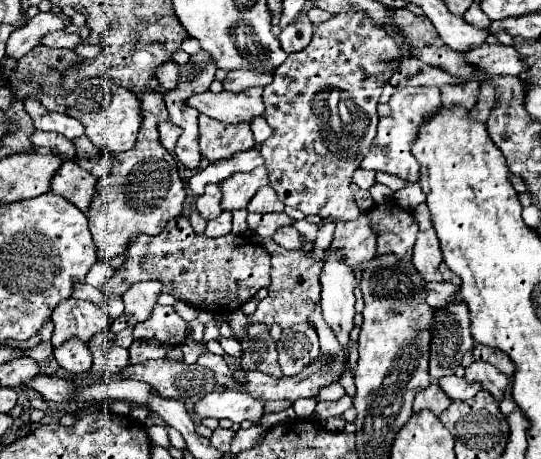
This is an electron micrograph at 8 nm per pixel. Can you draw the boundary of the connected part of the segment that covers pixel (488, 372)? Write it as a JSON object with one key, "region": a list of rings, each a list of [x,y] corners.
{"region":[[[473,362],[465,368],[465,378],[469,382],[481,382],[481,386],[491,392],[497,402],[503,398],[503,392],[509,384],[509,378],[489,362]]]}

